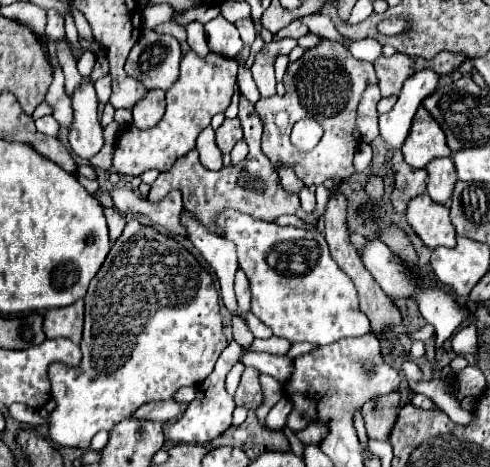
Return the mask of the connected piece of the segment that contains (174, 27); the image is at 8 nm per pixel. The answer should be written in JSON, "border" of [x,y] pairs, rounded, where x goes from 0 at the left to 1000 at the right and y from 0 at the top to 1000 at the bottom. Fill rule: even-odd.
{"border":[[[341,45],[333,56],[320,56],[312,62],[316,69],[355,77],[365,90],[382,86],[382,71],[373,56],[351,45]]]}

